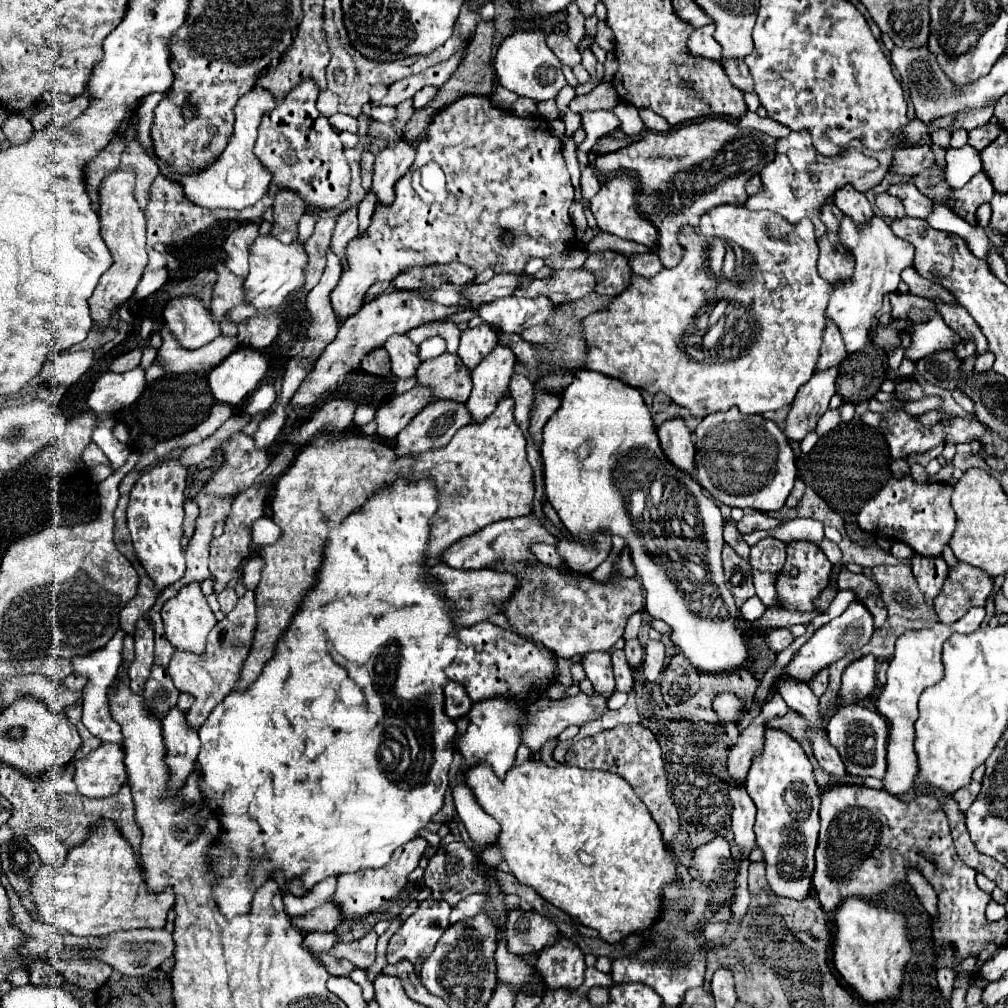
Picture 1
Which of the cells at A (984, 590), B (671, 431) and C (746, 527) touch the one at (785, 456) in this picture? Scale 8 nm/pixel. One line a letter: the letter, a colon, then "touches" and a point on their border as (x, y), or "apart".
A: apart
B: touches (694, 453)
C: touches (761, 510)

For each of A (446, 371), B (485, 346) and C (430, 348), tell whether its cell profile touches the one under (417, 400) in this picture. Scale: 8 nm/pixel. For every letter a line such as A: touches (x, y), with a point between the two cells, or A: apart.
A: touches (428, 388)
B: apart
C: apart

